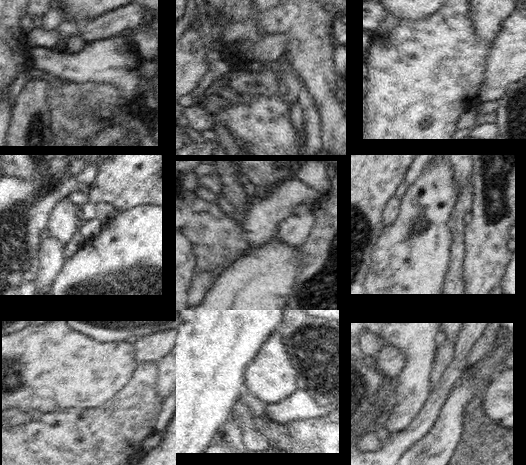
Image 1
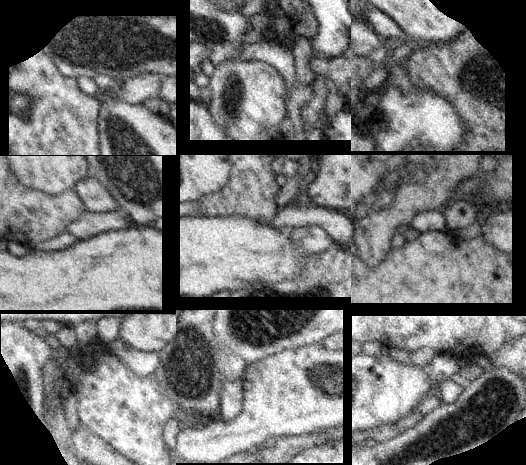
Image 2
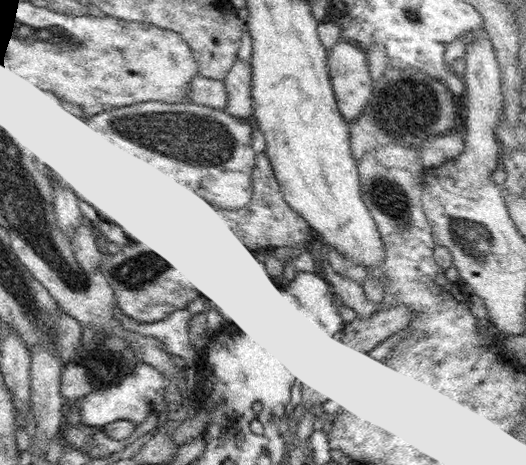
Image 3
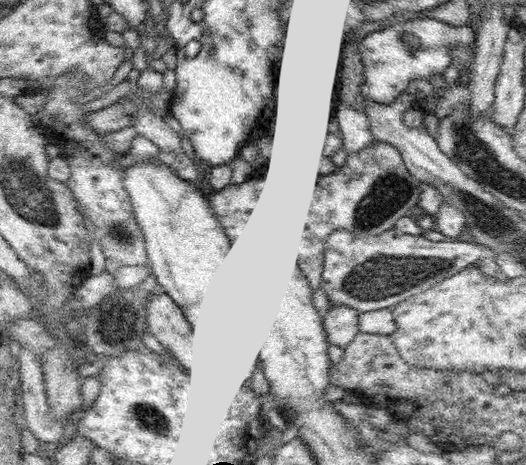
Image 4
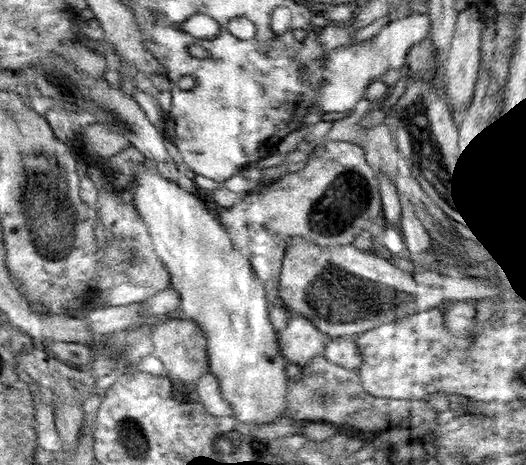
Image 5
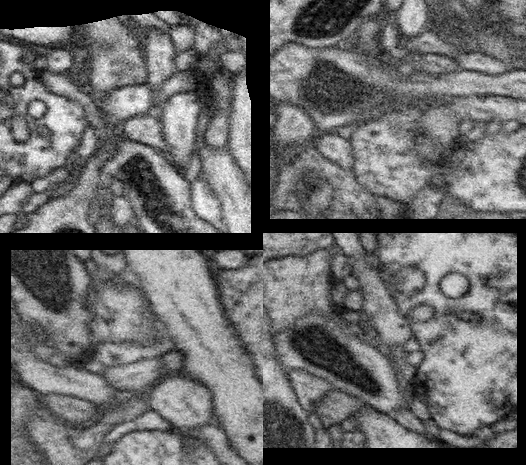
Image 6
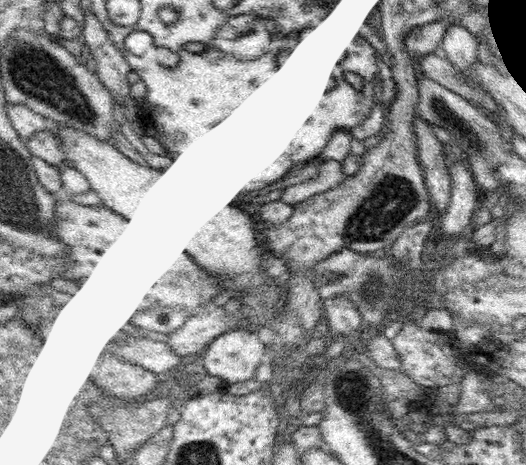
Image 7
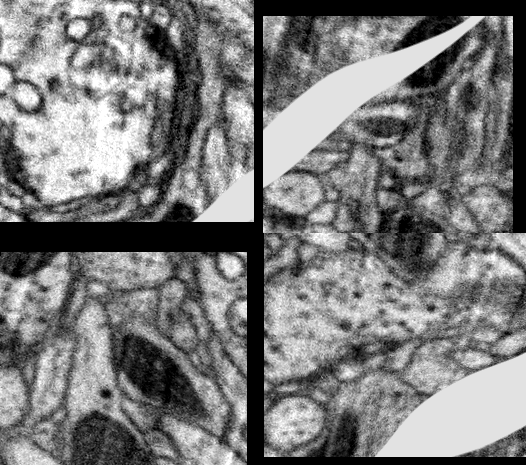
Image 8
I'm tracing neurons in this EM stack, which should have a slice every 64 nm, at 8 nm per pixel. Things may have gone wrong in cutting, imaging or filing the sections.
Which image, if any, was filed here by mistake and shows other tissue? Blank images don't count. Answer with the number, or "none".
none

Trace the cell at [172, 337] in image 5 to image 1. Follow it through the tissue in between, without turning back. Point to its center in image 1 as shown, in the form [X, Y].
[271, 374]

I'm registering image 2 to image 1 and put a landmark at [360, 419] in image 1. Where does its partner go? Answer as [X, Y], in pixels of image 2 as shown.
[176, 406]

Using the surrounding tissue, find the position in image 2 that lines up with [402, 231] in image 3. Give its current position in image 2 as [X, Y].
[293, 315]

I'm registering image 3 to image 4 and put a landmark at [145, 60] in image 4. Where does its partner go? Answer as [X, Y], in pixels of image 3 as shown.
[311, 424]

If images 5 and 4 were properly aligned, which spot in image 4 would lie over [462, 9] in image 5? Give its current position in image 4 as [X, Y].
[514, 30]

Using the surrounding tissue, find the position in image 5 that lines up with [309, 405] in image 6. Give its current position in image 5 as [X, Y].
[71, 140]

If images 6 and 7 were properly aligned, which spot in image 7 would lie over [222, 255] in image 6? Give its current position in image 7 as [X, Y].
[262, 208]

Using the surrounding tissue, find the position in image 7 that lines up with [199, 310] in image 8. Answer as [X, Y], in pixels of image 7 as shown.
[78, 1]

